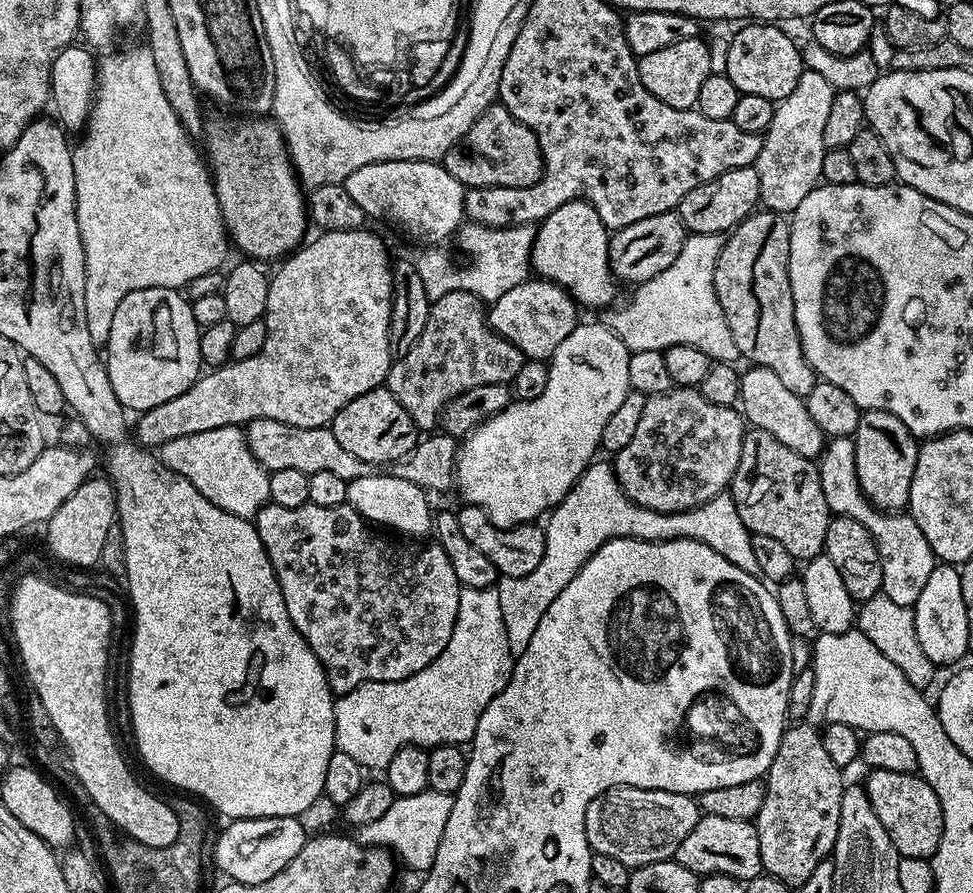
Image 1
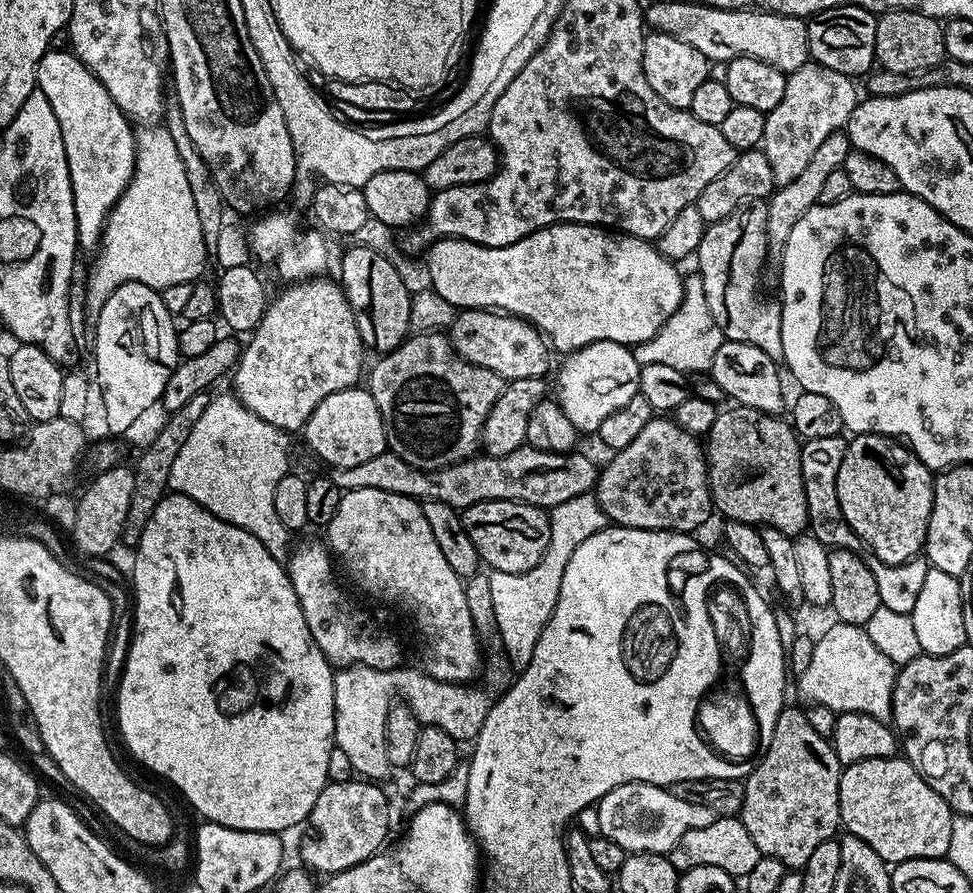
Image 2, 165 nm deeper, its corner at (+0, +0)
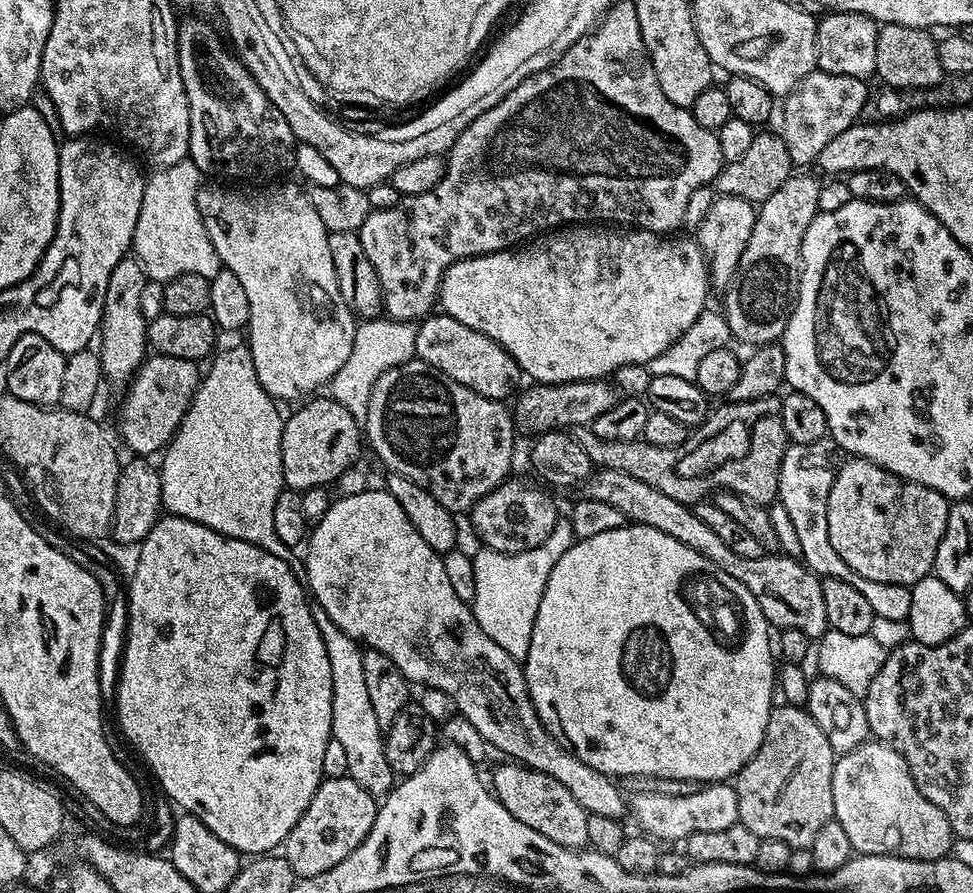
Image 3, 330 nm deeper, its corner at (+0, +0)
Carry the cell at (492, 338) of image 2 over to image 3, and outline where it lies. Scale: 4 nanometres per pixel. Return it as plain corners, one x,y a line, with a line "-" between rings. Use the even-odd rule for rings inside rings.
432,314
419,321
415,359
434,366
434,370
442,370
454,382
462,382
462,386
470,386
470,390
486,398
507,401
521,387
518,362
503,346
486,338
486,334
478,334
478,330
470,330
470,326
462,326
458,318
443,314

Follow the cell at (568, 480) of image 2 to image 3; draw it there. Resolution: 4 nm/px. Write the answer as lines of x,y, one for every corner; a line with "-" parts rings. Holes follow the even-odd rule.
596,468
584,481
582,491
589,500
606,502
606,506
614,506
614,510
624,515
625,521
662,530
662,534
678,538
682,546
690,546
690,550
714,562
718,570
726,570
730,578
742,582
742,586
746,586
746,590
754,594
754,602
758,602
762,614
773,629
802,630
802,634
806,634
812,642
819,641
820,637
829,631
826,606
822,602
821,577
805,568
797,557
766,554
762,558
741,558
739,554
734,554
734,550
730,550
730,546
722,543
722,538
718,538
718,534
714,534
710,526
702,523
702,518
698,518
695,507
662,494
662,490
654,490
654,486
649,486
639,478
622,474
622,470

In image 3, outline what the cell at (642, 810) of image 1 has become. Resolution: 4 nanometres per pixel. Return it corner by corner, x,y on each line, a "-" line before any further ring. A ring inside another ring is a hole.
708,782
694,794
682,794
681,796
667,796
666,794
638,794
630,800
630,816
636,819
636,824
641,833
651,836
657,842
664,840
687,841
690,834
698,830
726,830
726,826
734,826
739,821
738,798
736,789
728,782

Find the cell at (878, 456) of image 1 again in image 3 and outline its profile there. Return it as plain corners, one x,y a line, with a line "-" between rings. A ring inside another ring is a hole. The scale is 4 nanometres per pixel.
853,456
845,461
845,464
843,461
837,467
834,486
830,486
830,502
826,510
830,546
838,550
838,558
842,558
842,562
846,562
854,574
862,574
862,578
870,578
870,582
917,584
935,566
938,542
942,542
942,534
946,534
950,501
938,494
938,490
904,480
861,456

